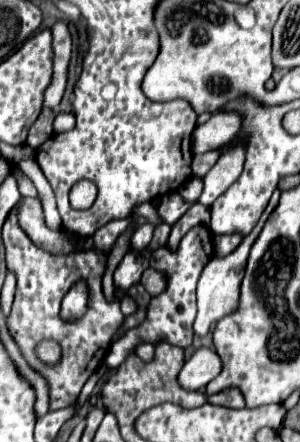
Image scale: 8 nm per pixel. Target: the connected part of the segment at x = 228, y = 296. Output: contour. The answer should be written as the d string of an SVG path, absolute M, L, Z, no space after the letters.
M276 188L273 192L270 202L266 207L266 212L263 212L260 217L260 222L256 224L256 228L244 236L244 240L240 242L240 246L230 252L228 256L224 258L214 258L202 272L200 280L198 280L198 316L196 316L196 322L194 322L194 332L208 332L212 324L216 324L218 320L222 320L224 316L232 314L238 310L238 302L240 302L240 284L242 284L242 278L244 278L244 268L246 268L246 260L248 260L248 252L256 240L256 236L260 234L262 226L266 223L271 212L276 208L280 199L281 191Z

